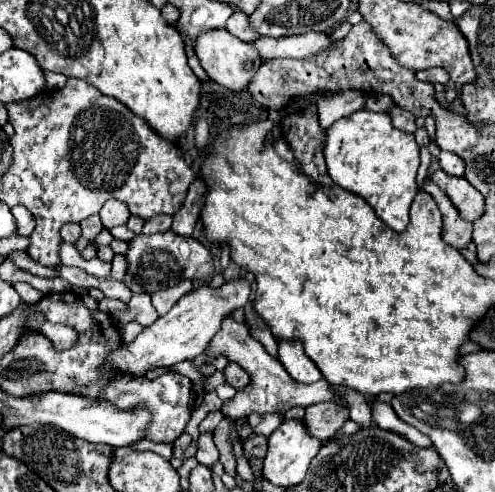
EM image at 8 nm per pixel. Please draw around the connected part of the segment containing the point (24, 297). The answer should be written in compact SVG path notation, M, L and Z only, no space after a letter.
M15 282L12 285L20 295L21 300L26 303L35 304L43 297L42 293L39 296L39 291L27 283Z

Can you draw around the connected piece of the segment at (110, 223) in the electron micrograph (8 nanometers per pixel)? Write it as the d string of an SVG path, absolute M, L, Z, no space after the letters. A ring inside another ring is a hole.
M106 201L104 207L100 209L100 219L102 219L104 229L112 229L116 225L126 225L128 217L130 217L128 207L120 201Z

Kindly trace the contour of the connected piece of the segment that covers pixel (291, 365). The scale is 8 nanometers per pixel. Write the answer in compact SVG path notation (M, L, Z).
M278 341L278 361L298 383L314 383L320 379L320 369L312 365L312 359L304 355L300 341Z

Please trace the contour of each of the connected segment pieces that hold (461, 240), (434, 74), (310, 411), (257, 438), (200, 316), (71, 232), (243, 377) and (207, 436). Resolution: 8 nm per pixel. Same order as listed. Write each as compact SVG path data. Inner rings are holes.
M426 179L422 189L428 195L432 195L432 199L436 201L436 205L438 205L438 209L442 213L442 241L456 247L456 249L466 247L470 243L470 239L472 239L472 223L464 221L458 215L452 201L446 197L446 193L436 183Z
M428 69L428 71L416 71L420 81L428 81L428 83L442 83L446 85L450 81L448 73L444 69Z
M316 403L306 407L304 425L312 437L320 441L332 437L342 425L348 421L348 409L340 407L338 403Z
M252 435L250 439L244 439L242 445L244 445L246 457L260 457L260 459L264 459L266 443L268 443L268 439L262 437L262 435Z
M244 279L230 281L220 289L212 289L208 285L198 287L188 297L180 299L164 317L158 317L150 327L142 329L142 333L132 343L122 343L116 351L112 351L106 363L112 371L120 371L130 377L142 377L150 369L172 367L180 361L194 359L206 349L210 339L216 335L222 325L222 319L236 307L244 307L248 297L250 285Z
M68 223L68 225L62 227L62 239L66 243L72 243L74 245L80 239L80 235L82 235L82 231L80 231L80 225L78 223Z
M228 363L224 367L224 377L226 377L226 383L232 385L234 389L244 389L244 385L248 385L248 381L250 381L248 373L236 363Z
M202 433L198 437L198 448L196 451L196 461L210 467L212 463L218 461L218 449L212 441L212 433Z

